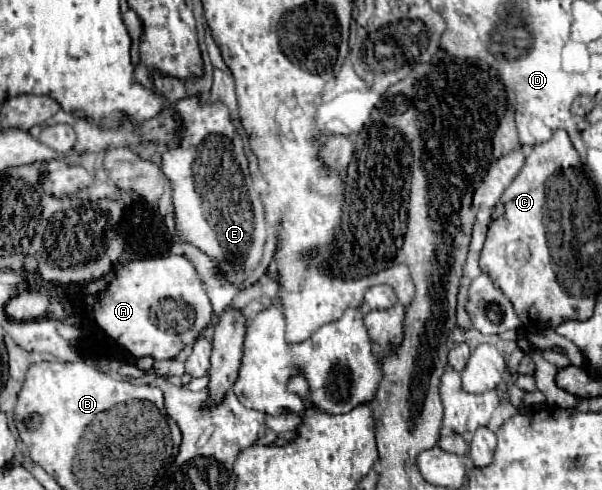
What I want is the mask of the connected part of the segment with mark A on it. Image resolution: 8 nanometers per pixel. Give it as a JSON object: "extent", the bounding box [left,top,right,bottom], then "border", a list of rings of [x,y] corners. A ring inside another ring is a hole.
{"extent":[84,255,212,359],"border":[[[166,255],[116,265],[102,279],[88,283],[84,291],[98,327],[136,359],[148,355],[174,359],[186,347],[184,331],[194,331],[194,325],[208,325],[212,319],[212,305],[202,279],[186,257]]]}

